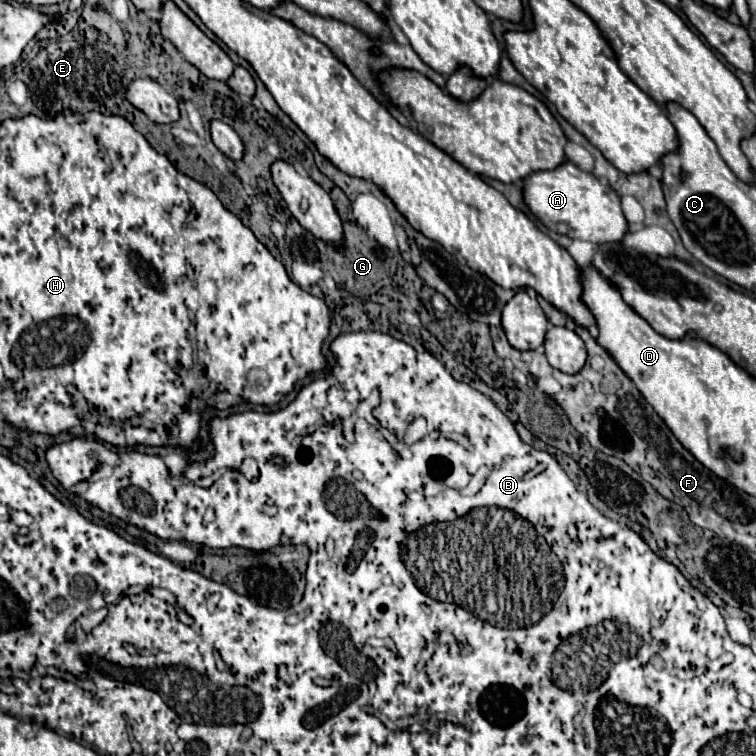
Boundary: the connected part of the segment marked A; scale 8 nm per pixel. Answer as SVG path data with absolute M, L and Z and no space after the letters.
M564 162L554 170L534 172L528 176L524 182L524 200L548 230L570 238L606 244L620 242L628 232L620 196L610 186L600 184L592 172L580 170L574 162Z

